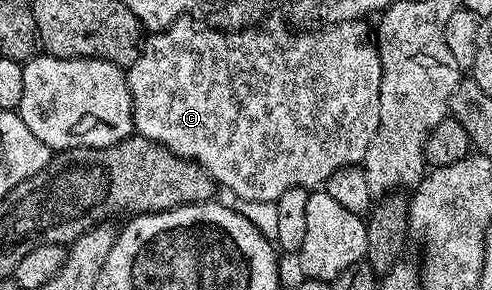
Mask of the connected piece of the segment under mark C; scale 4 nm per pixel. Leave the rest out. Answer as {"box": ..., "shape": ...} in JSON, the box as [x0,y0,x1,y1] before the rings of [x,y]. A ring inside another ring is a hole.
{"box":[127,16,381,204],"shape":[[[186,16],[178,17],[173,20],[169,27],[162,30],[161,33],[154,33],[148,41],[142,45],[141,54],[133,61],[132,66],[128,67],[127,77],[129,80],[129,91],[131,92],[131,100],[133,101],[133,128],[140,137],[157,142],[160,146],[166,146],[171,152],[175,152],[179,156],[189,158],[192,162],[200,164],[206,172],[213,177],[214,183],[218,187],[226,186],[233,194],[238,194],[245,202],[269,202],[269,204],[276,204],[279,196],[283,196],[283,192],[288,190],[300,190],[302,188],[317,188],[329,179],[331,172],[339,172],[339,168],[344,166],[356,166],[364,163],[365,153],[371,144],[371,140],[375,136],[375,132],[379,128],[379,88],[381,87],[381,61],[379,60],[379,52],[377,51],[377,44],[374,35],[364,25],[364,21],[358,20],[353,22],[340,22],[337,25],[327,25],[324,28],[309,28],[304,32],[281,32],[278,38],[272,38],[270,31],[265,28],[241,28],[236,32],[226,32],[221,30],[193,30],[193,22]]]}

